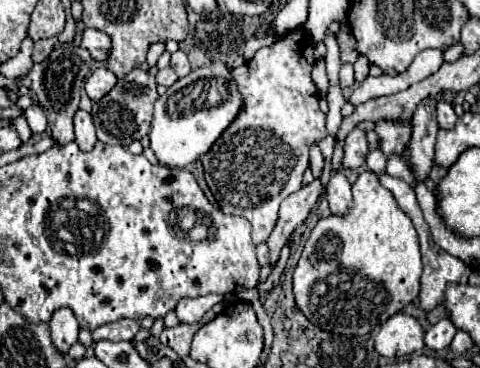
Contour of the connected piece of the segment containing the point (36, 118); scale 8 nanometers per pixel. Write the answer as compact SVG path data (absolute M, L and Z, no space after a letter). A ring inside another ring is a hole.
M32 104L30 108L26 108L24 116L26 116L26 120L28 120L28 124L30 124L30 128L32 128L34 134L42 134L46 130L48 122L46 122L44 110L38 104Z

